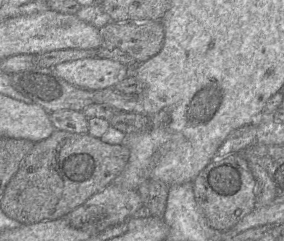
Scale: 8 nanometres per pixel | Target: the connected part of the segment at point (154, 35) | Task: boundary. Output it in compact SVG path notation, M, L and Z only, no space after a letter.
M110 21L100 29L105 45L113 45L128 55L137 64L157 55L164 42L164 28L161 21Z

